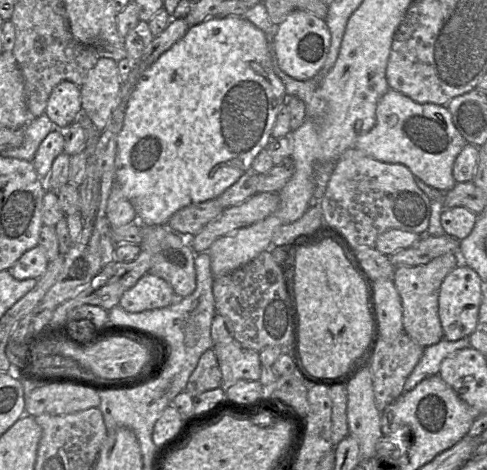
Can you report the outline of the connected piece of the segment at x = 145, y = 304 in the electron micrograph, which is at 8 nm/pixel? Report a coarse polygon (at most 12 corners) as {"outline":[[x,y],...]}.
{"outline":[[146,273],[123,293],[127,312],[167,307],[176,294]]}

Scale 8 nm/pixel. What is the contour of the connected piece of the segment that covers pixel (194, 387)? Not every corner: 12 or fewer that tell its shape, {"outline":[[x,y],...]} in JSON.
{"outline":[[213,348],[206,350],[188,379],[192,397],[223,387]]}

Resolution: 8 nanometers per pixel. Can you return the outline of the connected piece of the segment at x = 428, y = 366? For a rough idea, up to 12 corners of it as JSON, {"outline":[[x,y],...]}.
{"outline":[[469,336],[428,346],[408,376],[408,392],[438,375],[442,361],[470,347]]}

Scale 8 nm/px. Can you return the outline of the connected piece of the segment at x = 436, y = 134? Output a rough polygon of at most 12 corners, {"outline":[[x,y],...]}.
{"outline":[[389,89],[354,147],[429,187],[466,143],[446,106]]}

